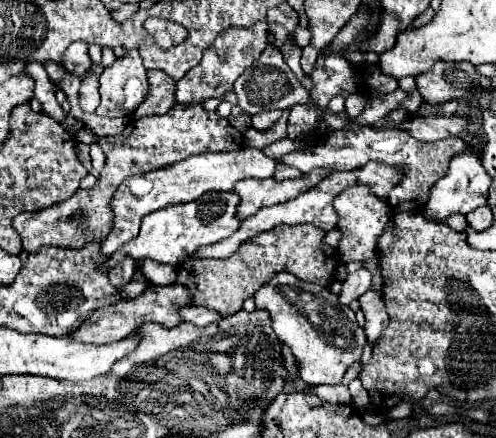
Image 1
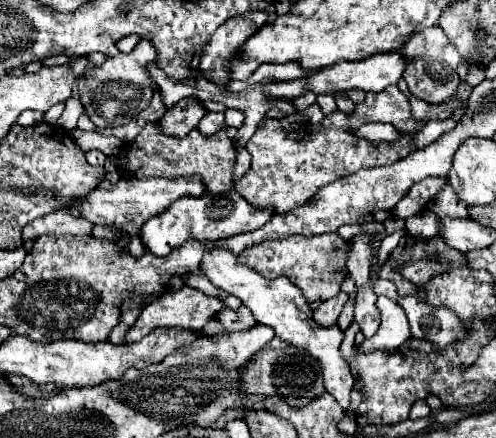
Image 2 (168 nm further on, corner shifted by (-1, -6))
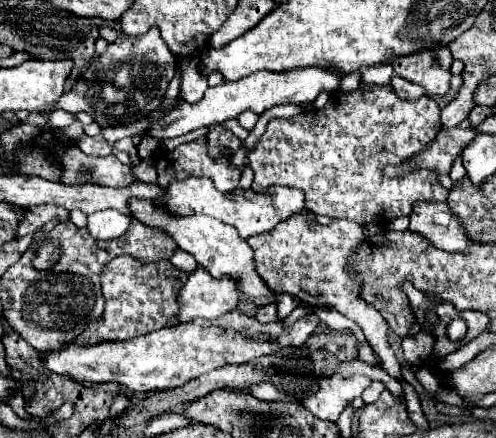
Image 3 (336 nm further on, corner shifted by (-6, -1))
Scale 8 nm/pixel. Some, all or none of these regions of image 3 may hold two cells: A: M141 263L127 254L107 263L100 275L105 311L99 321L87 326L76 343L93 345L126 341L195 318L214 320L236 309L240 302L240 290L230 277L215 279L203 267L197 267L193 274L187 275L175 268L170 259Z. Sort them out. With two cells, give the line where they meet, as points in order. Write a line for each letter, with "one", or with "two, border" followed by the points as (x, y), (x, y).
A: two, border (188, 275), (183, 285), (175, 294), (175, 318), (178, 322)

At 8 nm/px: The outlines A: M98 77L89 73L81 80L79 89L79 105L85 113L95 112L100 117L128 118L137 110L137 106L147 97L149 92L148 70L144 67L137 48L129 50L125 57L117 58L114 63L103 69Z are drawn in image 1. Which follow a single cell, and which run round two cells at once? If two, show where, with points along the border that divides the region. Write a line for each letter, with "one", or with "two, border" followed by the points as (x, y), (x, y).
A: two, border (98, 77), (99, 103), (95, 111)

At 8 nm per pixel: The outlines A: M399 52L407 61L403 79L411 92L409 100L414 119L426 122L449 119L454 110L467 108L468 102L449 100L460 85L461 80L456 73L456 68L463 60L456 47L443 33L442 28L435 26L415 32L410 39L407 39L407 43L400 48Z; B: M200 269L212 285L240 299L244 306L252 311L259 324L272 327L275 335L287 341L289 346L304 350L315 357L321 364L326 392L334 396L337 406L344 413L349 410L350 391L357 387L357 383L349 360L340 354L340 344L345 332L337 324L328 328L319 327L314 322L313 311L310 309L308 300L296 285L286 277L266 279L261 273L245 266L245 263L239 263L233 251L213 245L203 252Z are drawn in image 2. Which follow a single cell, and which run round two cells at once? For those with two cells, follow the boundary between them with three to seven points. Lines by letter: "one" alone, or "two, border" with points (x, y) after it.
A: two, border (411, 96), (422, 98), (432, 104), (449, 100)
B: one

